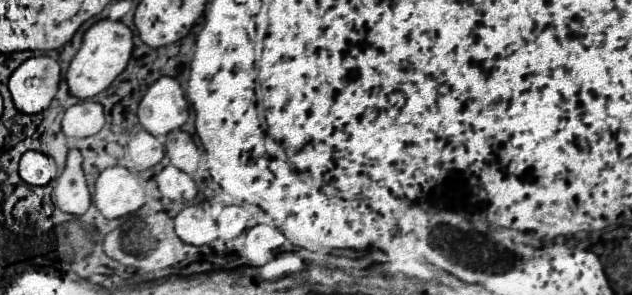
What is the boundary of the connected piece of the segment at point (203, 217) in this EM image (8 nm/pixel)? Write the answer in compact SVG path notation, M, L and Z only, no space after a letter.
M210 203L184 207L176 219L176 235L190 245L206 245L218 237L216 221L210 215Z

